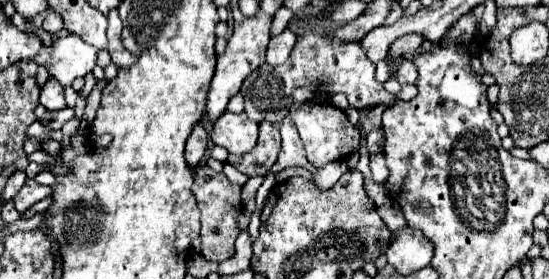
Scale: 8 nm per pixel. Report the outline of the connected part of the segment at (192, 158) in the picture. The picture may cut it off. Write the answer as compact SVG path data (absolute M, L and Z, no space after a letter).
M196 124L188 142L186 142L186 164L190 168L196 168L200 164L200 160L204 158L206 154L206 144L208 144L208 136L206 136L206 130L202 128L202 124Z

